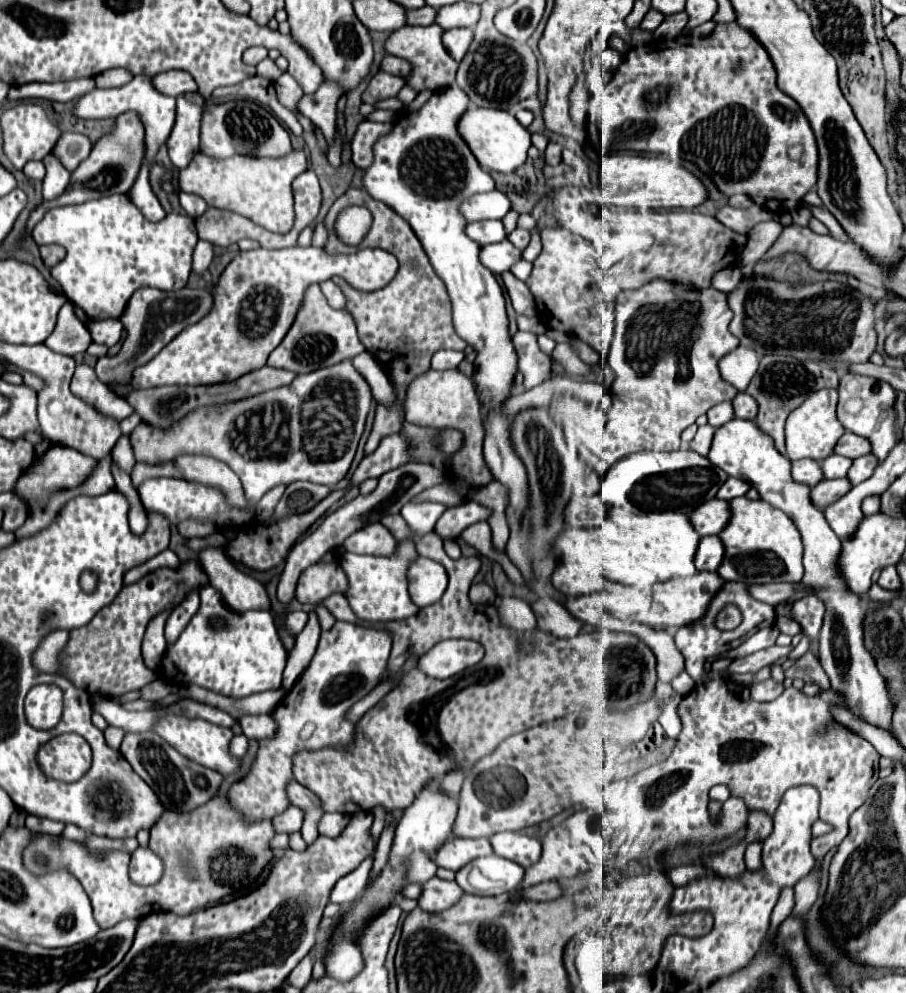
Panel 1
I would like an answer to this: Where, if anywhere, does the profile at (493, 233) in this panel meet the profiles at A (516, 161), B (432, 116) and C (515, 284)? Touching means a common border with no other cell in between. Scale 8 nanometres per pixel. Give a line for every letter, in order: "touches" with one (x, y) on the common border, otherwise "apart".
A: apart
B: touches (470, 236)
C: apart

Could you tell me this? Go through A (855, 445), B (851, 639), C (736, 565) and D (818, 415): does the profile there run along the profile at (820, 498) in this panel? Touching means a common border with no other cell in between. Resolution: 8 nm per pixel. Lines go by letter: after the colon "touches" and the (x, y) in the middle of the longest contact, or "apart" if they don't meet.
A: apart
B: touches (813, 502)
C: apart
D: apart

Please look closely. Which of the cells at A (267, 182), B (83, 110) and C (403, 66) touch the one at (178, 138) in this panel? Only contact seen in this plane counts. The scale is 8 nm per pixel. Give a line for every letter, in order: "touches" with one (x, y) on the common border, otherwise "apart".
A: touches (189, 161)
B: touches (171, 133)
C: apart

